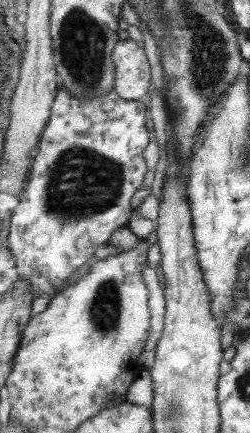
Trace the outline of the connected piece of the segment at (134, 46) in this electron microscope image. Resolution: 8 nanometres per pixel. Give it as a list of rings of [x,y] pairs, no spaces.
[[[134,39],[120,40],[113,59],[118,71],[114,90],[124,100],[145,99],[152,85],[152,69],[144,47]]]

